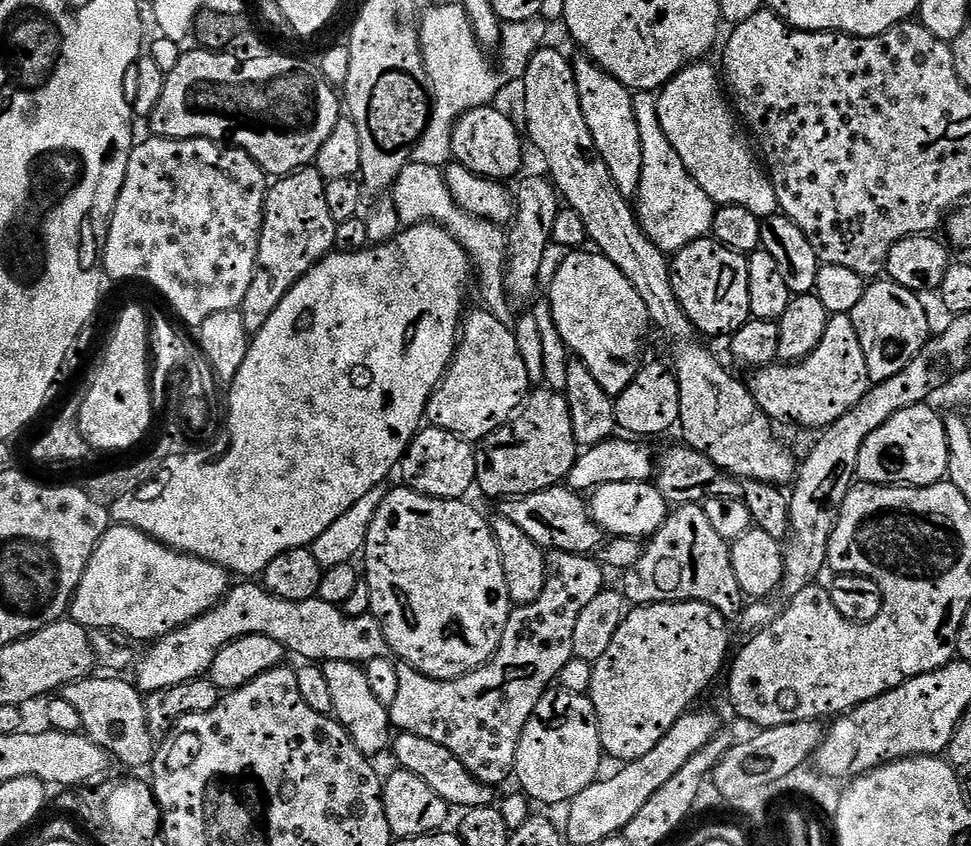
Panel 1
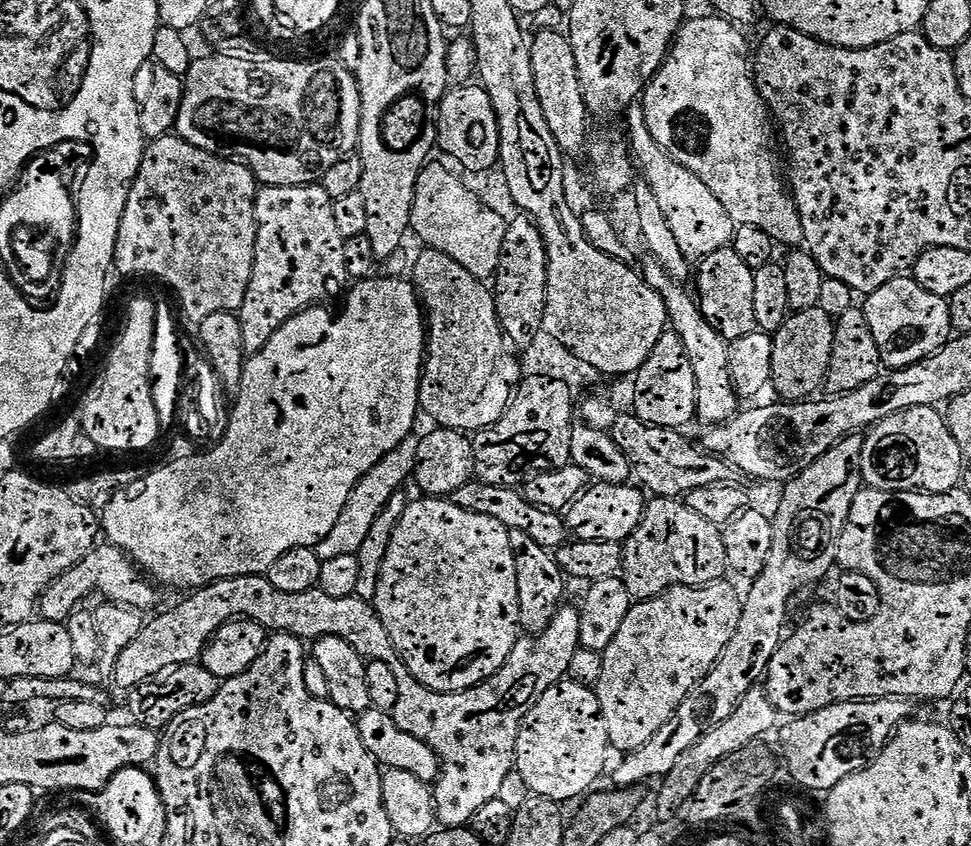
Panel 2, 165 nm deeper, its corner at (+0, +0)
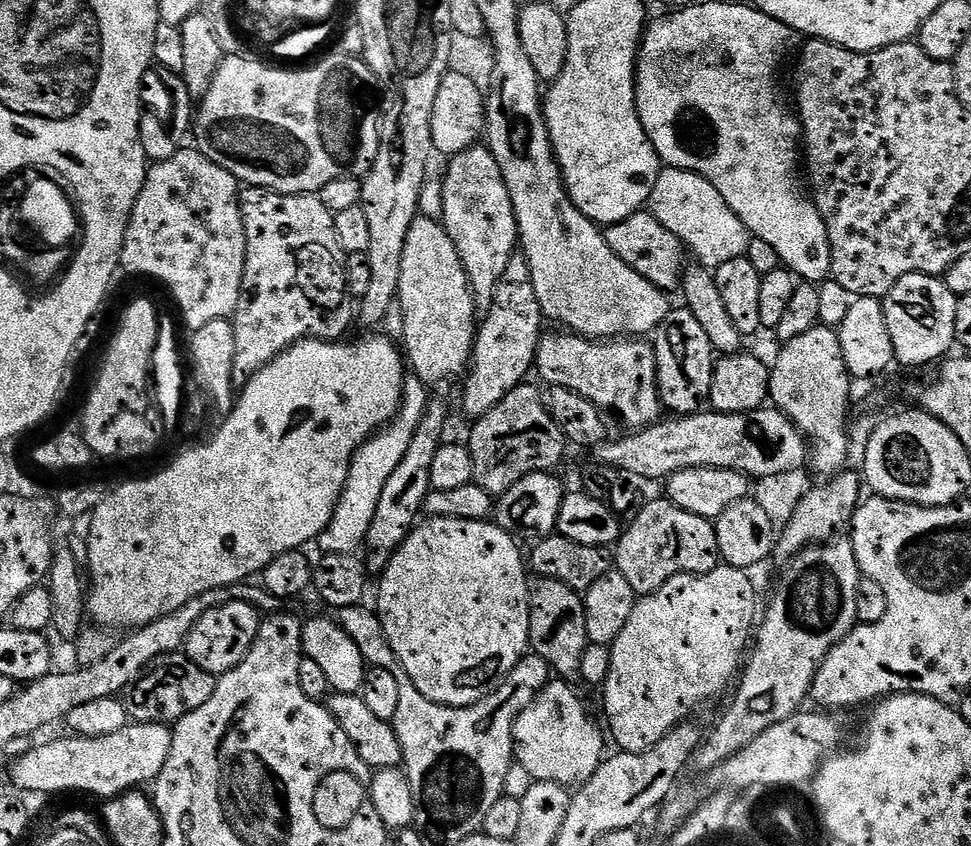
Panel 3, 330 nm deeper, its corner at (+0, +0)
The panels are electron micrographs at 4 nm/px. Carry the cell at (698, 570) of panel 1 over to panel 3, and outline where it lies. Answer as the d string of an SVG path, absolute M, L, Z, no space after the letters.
M667 498L650 500L633 515L637 516L633 518L632 525L621 531L614 545L615 571L630 582L632 589L638 594L656 592L669 578L682 572L700 576L717 568L721 558L715 523L698 514L687 513Z

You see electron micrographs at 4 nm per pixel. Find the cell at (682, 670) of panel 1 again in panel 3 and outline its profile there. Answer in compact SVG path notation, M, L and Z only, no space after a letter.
M718 566L700 576L682 572L669 578L658 591L637 599L626 626L622 626L618 638L610 646L610 674L602 685L608 728L620 752L648 751L677 724L687 721L691 717L688 715L703 700L718 695L731 682L732 675L734 680L754 628L752 615L756 612L756 592L748 576L751 575L743 568L727 566Z

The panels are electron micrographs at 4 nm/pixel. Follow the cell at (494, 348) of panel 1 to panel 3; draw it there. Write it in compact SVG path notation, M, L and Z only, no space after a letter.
M420 214L410 226L410 234L406 234L406 246L402 250L402 266L396 295L400 320L404 323L402 348L414 375L429 386L440 384L443 380L452 380L455 376L463 377L476 343L478 309L468 286L468 276L458 258L458 250L454 250L454 242L450 242L448 232L439 219Z

